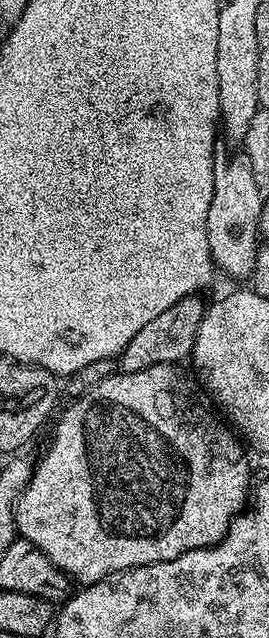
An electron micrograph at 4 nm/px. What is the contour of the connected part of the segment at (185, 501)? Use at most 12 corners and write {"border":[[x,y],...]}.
{"border":[[174,364],[55,417],[16,530],[77,585],[214,546],[245,445]]}

